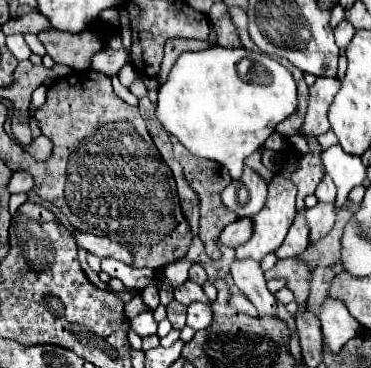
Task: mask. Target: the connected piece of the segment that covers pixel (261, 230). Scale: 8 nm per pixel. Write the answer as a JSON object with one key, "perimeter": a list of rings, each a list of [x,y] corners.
{"perimeter":[[[276,174],[268,186],[268,198],[266,198],[266,204],[262,208],[262,212],[258,212],[258,216],[254,216],[254,236],[250,242],[242,244],[236,248],[236,258],[238,260],[246,260],[246,258],[252,258],[256,262],[260,262],[266,254],[270,252],[276,252],[276,248],[284,242],[286,234],[288,234],[288,228],[296,216],[296,206],[294,206],[294,200],[296,200],[296,188],[294,184],[290,184],[290,180],[282,178],[280,174]]]}

